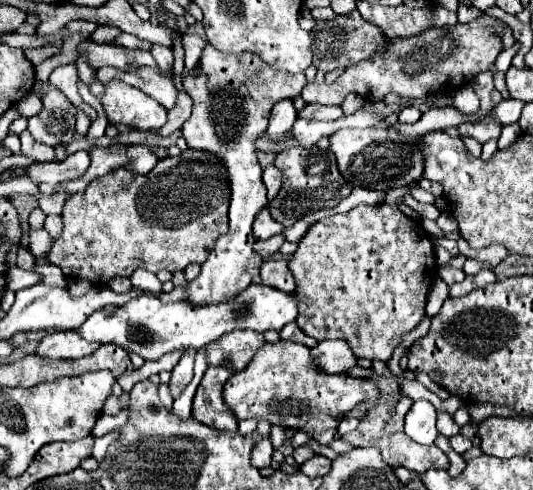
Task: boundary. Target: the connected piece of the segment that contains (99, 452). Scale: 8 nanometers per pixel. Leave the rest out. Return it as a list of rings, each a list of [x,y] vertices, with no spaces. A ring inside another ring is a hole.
[[[112,431],[112,433],[102,435],[102,437],[94,437],[94,453],[92,453],[92,457],[94,457],[94,459],[98,459],[98,461],[100,461],[100,459],[104,459],[108,445],[110,445],[116,437],[118,437],[118,431]]]

